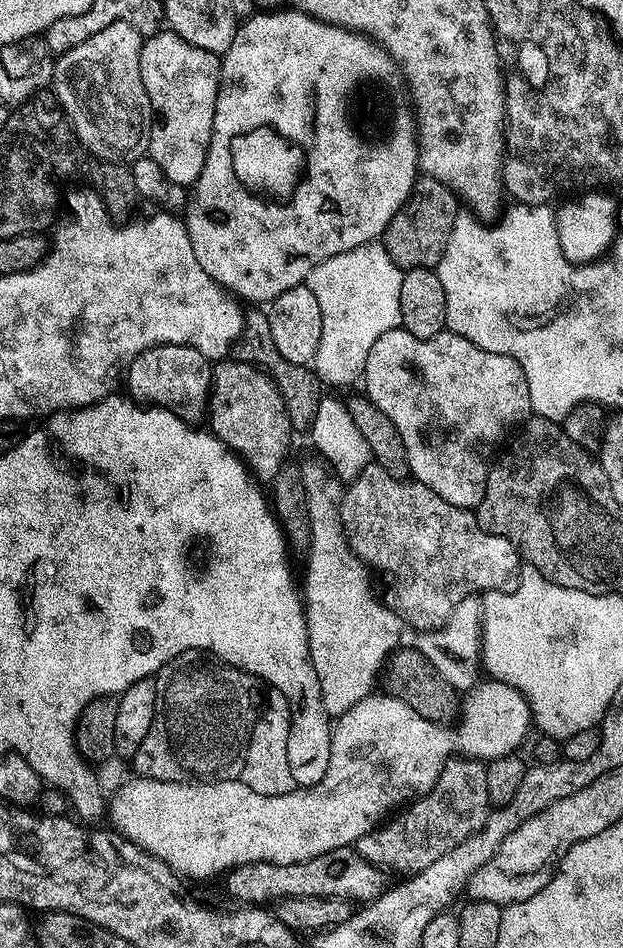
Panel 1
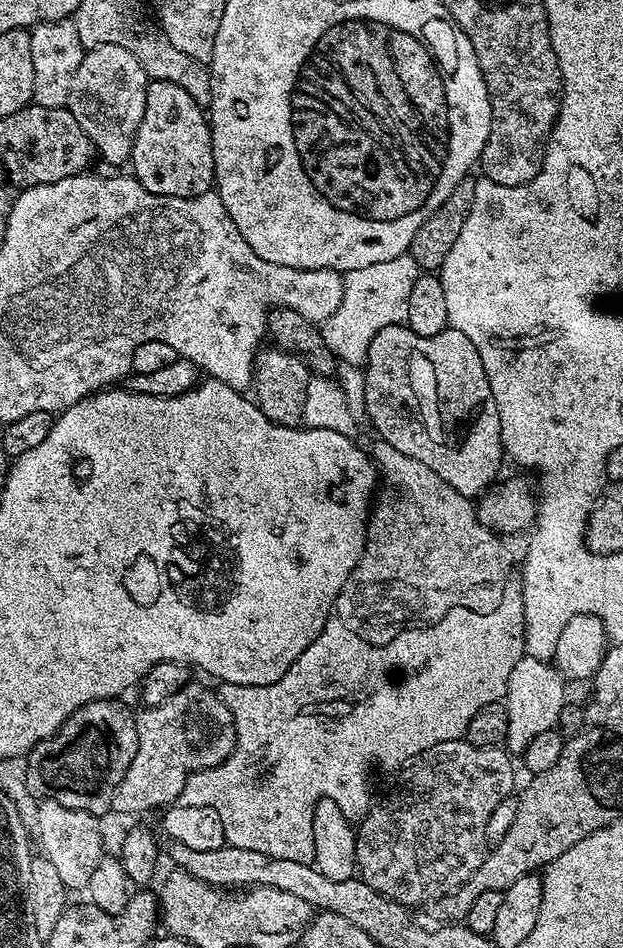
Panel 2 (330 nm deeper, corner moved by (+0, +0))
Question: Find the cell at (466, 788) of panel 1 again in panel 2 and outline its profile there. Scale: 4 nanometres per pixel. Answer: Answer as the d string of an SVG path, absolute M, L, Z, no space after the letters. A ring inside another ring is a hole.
M467 739L436 743L411 762L396 776L396 785L381 804L369 807L367 819L376 820L376 832L360 832L357 837L356 866L359 879L366 881L378 894L402 905L428 904L456 892L485 863L480 853L480 840L488 844L486 822L494 814L494 806L513 795L514 768L506 751L488 744L472 746Z

